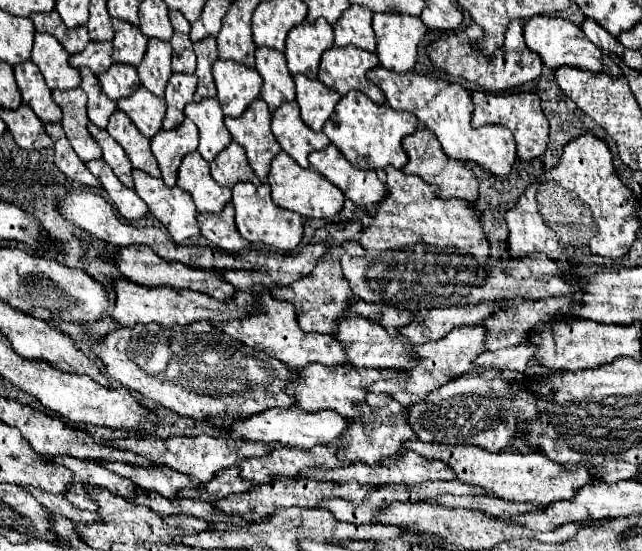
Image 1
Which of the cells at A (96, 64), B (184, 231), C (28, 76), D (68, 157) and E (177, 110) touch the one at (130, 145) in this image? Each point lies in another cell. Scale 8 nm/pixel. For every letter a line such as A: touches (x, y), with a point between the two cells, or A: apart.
A: apart
B: touches (147, 172)
C: apart
D: apart
E: apart

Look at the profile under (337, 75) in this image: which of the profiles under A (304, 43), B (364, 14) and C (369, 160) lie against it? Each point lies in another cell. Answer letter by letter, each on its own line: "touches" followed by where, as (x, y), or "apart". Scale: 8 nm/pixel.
A: touches (320, 59)
B: touches (355, 46)
C: touches (365, 94)

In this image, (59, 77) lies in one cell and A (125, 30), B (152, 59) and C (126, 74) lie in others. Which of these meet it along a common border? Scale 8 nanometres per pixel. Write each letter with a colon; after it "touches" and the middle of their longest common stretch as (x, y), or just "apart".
A: apart
B: apart
C: apart

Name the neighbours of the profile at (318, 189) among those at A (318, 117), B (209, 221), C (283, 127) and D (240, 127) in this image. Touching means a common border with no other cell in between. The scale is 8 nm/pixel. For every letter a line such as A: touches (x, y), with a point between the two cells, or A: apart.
A: apart
B: apart
C: touches (295, 160)
D: touches (271, 163)

